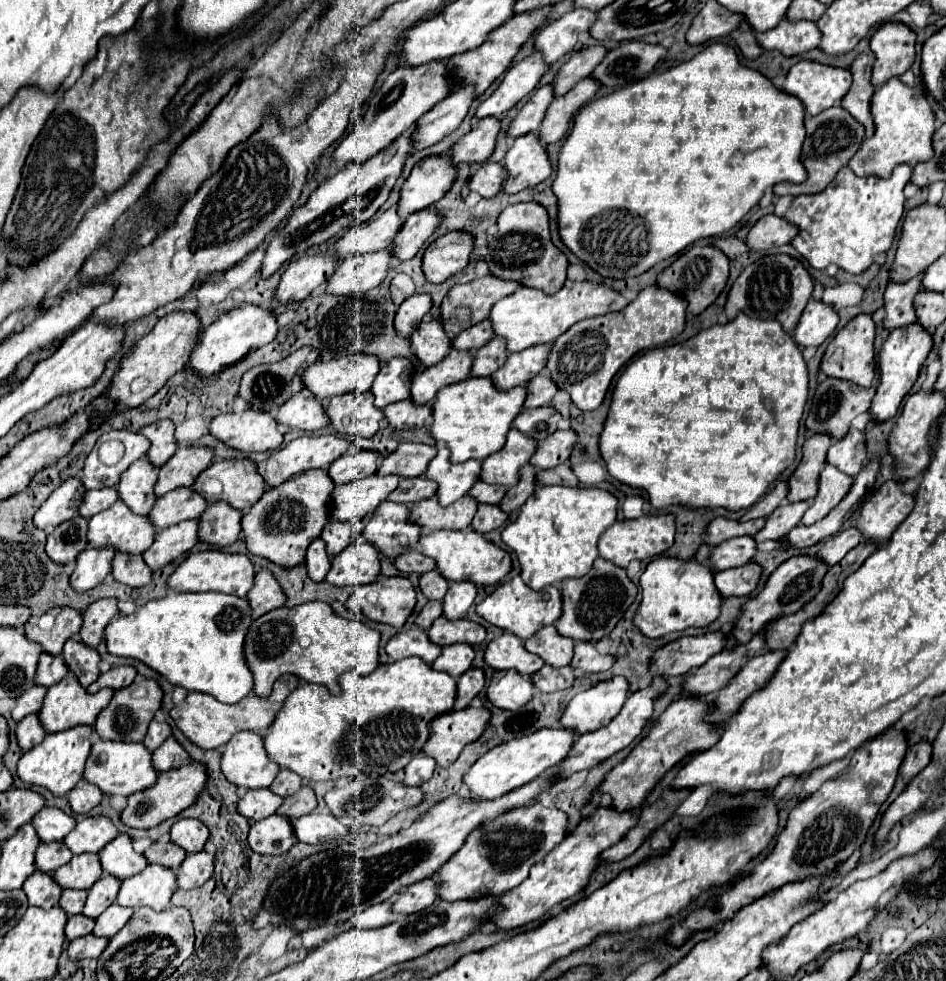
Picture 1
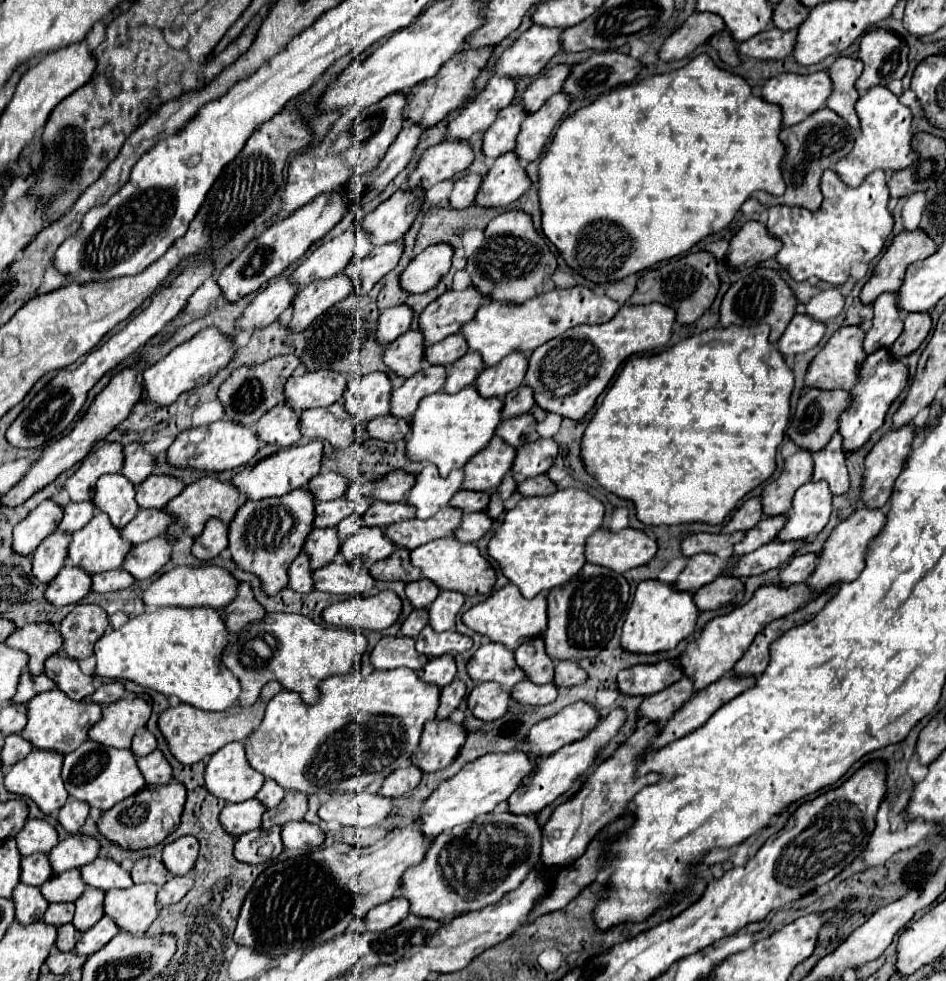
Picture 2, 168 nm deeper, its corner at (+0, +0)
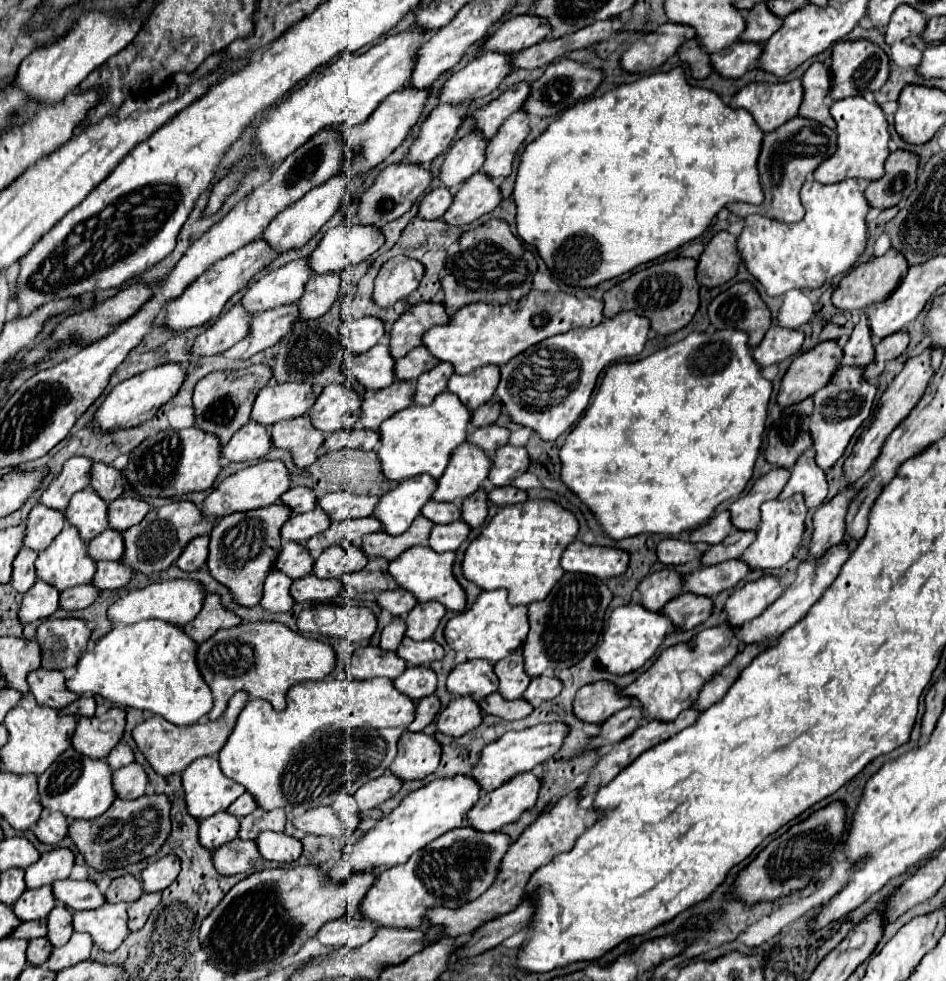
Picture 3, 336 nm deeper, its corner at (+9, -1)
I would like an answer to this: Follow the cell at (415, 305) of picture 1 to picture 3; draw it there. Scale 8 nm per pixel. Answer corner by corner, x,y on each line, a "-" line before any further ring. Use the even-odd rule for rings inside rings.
360,318
360,320
346,320
340,324
340,342
350,356
368,352
372,346
380,342
384,336
384,326
376,318

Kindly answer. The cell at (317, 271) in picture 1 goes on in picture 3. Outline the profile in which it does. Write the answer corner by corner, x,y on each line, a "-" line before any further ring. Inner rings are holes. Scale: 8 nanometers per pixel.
234,304
228,312
218,316
212,326
208,326
192,344
190,352
196,358
222,354
228,348
232,348
236,342
240,342
246,336
246,326
250,318
238,310
238,304

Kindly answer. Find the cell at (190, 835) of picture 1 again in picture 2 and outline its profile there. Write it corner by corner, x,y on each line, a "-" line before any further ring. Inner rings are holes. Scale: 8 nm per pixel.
183,835
173,843
167,843
163,849
163,863
171,875
187,875
199,853
199,841
193,835

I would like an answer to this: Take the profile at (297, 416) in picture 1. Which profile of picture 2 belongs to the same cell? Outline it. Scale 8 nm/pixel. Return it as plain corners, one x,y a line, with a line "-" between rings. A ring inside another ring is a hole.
279,403
259,419
257,435
263,443
273,443
279,447
289,447
297,443
301,439
299,413
291,409
291,405

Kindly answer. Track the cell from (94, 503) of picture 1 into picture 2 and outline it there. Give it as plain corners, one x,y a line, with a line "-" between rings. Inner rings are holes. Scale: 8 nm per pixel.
71,501
63,507
63,519
59,523
59,529
67,531
67,533
75,533
91,521
95,511
97,509
95,509
93,501
83,501
83,503
73,503

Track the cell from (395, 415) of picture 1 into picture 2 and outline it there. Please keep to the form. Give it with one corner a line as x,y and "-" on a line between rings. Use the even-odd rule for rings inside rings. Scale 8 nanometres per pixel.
393,415
375,417
369,421
369,425
365,425
365,433
381,441
399,441
409,433
409,429
411,429
411,423
407,419
393,417

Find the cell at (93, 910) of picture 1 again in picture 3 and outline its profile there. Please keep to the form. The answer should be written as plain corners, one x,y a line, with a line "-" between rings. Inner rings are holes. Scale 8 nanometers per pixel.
54,906
52,912
46,916
46,940
56,948
56,946
64,946
70,940
70,918
72,914
68,910
62,910
62,906

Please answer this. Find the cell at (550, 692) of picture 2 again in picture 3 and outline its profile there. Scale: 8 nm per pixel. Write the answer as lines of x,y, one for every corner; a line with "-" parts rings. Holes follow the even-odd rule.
498,692
484,698
478,706
484,714
492,714
502,720
520,720
520,718
526,718
534,710
530,702
526,702
522,698
518,698
514,702
506,702
504,698
498,698

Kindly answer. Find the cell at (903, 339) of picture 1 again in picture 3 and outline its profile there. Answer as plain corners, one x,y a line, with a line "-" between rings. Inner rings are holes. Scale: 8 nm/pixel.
842,366
832,374
830,382
814,394
814,412
810,416
810,436
812,436
812,448
816,452
814,460
824,472
844,454
852,434
870,416
876,392
878,388
868,384
862,378
862,368

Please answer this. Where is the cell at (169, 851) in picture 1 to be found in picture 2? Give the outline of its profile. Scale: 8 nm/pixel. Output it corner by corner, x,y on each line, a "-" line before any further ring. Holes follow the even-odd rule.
143,857
131,869
131,877
133,877
133,883
155,881
157,885
165,885
167,883
167,877
169,877
169,869
163,865
161,859

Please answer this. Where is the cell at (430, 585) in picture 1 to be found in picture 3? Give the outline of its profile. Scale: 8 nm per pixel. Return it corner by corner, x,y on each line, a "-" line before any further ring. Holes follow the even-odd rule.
392,590
392,592
382,592
378,596
378,606
382,610
388,610
392,616
404,618
416,604
416,598
408,590

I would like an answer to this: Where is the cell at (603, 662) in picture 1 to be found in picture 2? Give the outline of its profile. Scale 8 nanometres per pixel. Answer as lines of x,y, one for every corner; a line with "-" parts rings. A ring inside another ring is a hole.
557,661
555,665
555,685
557,687
569,687
569,685
579,685
587,681
587,671
577,663
577,661

